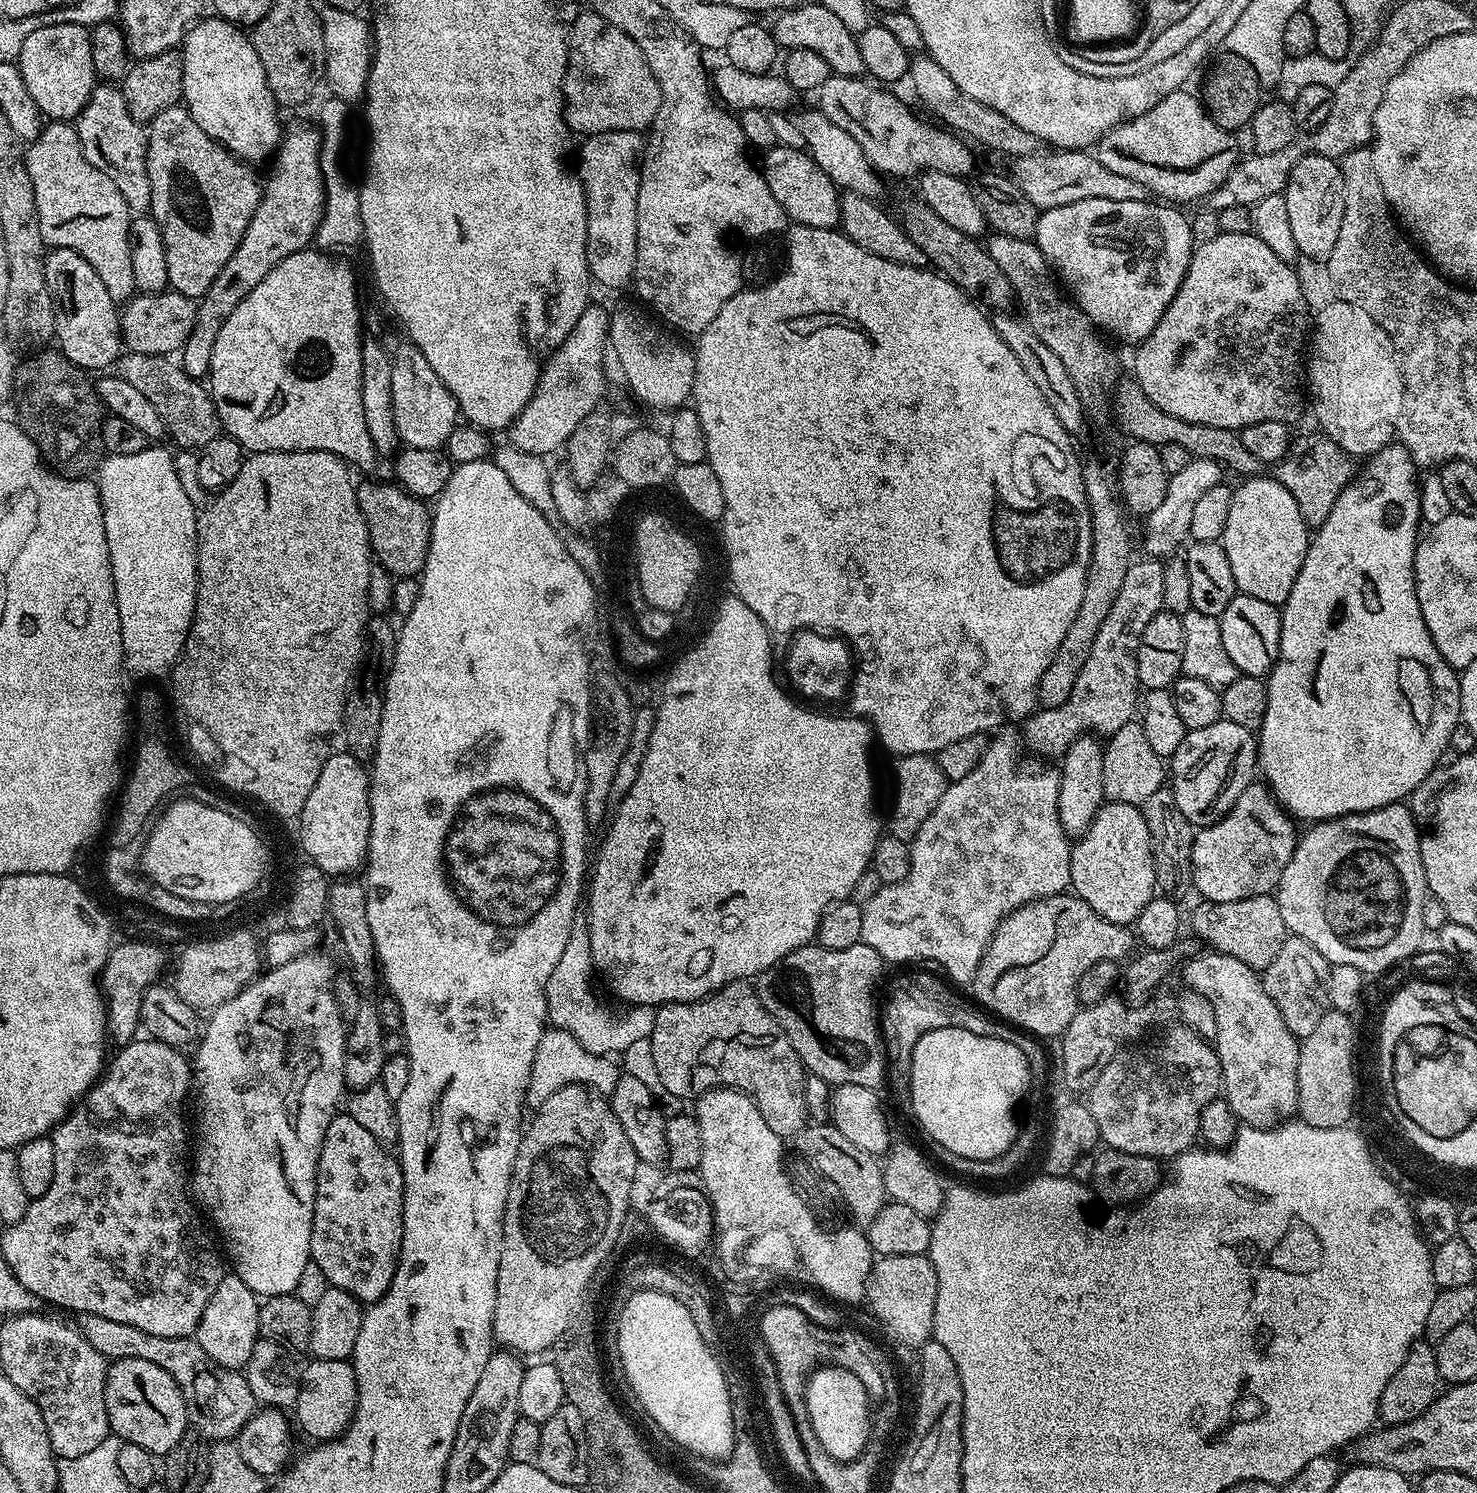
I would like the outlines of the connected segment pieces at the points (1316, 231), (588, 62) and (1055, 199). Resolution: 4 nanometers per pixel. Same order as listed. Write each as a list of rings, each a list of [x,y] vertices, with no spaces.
[[[1305,154],[1288,175],[1288,185],[1283,193],[1297,253],[1312,260],[1327,261],[1334,250],[1334,242],[1338,242],[1344,213],[1344,183],[1339,163],[1330,156]]]
[[[584,10],[572,23],[572,32],[568,36],[568,69],[564,79],[564,121],[573,133],[591,134],[606,130],[634,130],[643,133],[651,129],[660,109],[660,87],[646,62],[642,50],[618,26],[610,26],[606,18],[596,12]]]
[[[1041,150],[1032,156],[1017,156],[1011,161],[1010,179],[1041,210],[1082,202],[1086,198],[1106,198],[1110,202],[1148,200],[1150,193],[1142,182],[1134,182],[1123,174],[1106,170],[1102,162],[1088,150]]]

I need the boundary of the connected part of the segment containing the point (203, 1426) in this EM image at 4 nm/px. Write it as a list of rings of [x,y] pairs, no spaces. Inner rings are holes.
[[[83,1314],[78,1327],[84,1337],[111,1362],[122,1358],[146,1358],[154,1366],[162,1366],[170,1378],[182,1390],[182,1398],[188,1403],[190,1424],[201,1436],[212,1442],[228,1442],[239,1436],[242,1426],[258,1410],[258,1405],[243,1371],[220,1368],[192,1336],[182,1338],[158,1338],[158,1334],[146,1334],[138,1326],[126,1326],[126,1322],[113,1322],[98,1314]]]

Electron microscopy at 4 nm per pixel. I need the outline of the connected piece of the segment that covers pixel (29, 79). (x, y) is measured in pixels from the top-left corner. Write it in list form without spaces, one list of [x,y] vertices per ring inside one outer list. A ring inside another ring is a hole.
[[[55,24],[34,30],[26,38],[26,46],[22,46],[18,67],[41,117],[52,122],[75,121],[98,83],[89,29],[77,24]]]

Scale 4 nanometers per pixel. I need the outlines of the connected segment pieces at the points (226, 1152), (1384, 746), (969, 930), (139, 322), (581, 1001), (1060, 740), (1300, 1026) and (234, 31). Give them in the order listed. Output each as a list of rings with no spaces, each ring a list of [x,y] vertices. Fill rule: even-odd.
[[[320,950],[302,954],[301,957],[294,958],[293,961],[286,962],[285,965],[278,965],[276,967],[269,967],[267,971],[256,977],[251,984],[248,984],[242,989],[237,996],[230,998],[225,1004],[219,1004],[211,1013],[212,1016],[208,1020],[208,1025],[203,1025],[202,1035],[199,1037],[198,1045],[200,1049],[196,1052],[196,1060],[194,1056],[194,1100],[196,1096],[196,1132],[194,1128],[194,1196],[198,1201],[199,1207],[206,1213],[208,1211],[207,1219],[213,1220],[216,1223],[216,1228],[222,1235],[228,1239],[228,1252],[232,1255],[232,1264],[230,1260],[230,1268],[235,1276],[242,1278],[242,1282],[246,1282],[246,1286],[250,1286],[250,1290],[256,1293],[257,1297],[267,1298],[269,1296],[285,1295],[286,1288],[284,1288],[284,1280],[292,1280],[296,1276],[296,1268],[309,1267],[310,1257],[312,1251],[310,1250],[310,1234],[312,1233],[312,1223],[314,1222],[314,1202],[316,1201],[316,1167],[318,1166],[318,1158],[322,1150],[322,1142],[326,1138],[326,1130],[330,1126],[330,1122],[338,1114],[339,1106],[342,1104],[342,1096],[340,1100],[340,1088],[342,1089],[342,1077],[339,1071],[334,1072],[316,1072],[316,1064],[320,1064],[323,1060],[334,1060],[334,1062],[341,1059],[342,1051],[342,1028],[340,1030],[340,1020],[342,1021],[342,1013],[339,1004],[336,1002],[336,997],[333,992],[334,975],[332,976],[332,960],[328,956],[323,956]]]
[[[1387,446],[1381,448],[1379,452],[1372,453],[1367,457],[1364,469],[1359,469],[1358,475],[1348,484],[1340,493],[1334,502],[1334,508],[1330,510],[1330,516],[1326,518],[1326,522],[1322,522],[1320,528],[1315,529],[1314,535],[1311,537],[1308,545],[1308,553],[1302,562],[1302,570],[1298,570],[1298,578],[1294,578],[1294,590],[1290,590],[1288,601],[1282,605],[1280,613],[1280,657],[1276,660],[1276,665],[1272,667],[1271,672],[1266,677],[1268,686],[1268,701],[1266,702],[1266,712],[1262,718],[1258,729],[1258,772],[1262,777],[1263,783],[1272,789],[1272,795],[1281,809],[1293,821],[1308,820],[1307,822],[1319,822],[1321,820],[1333,820],[1339,816],[1349,816],[1350,814],[1358,814],[1359,812],[1369,812],[1375,808],[1381,808],[1387,804],[1401,803],[1405,798],[1411,797],[1412,791],[1416,789],[1425,778],[1432,773],[1439,765],[1439,758],[1443,751],[1449,749],[1450,734],[1454,734],[1454,726],[1461,723],[1460,716],[1460,677],[1457,669],[1444,661],[1442,654],[1438,650],[1438,646],[1434,646],[1434,642],[1430,638],[1430,630],[1426,630],[1426,622],[1422,618],[1422,610],[1418,606],[1418,594],[1416,593],[1416,580],[1414,578],[1414,558],[1416,557],[1416,546],[1418,543],[1418,535],[1416,531],[1422,527],[1422,519],[1420,517],[1420,489],[1417,484],[1418,473],[1417,465],[1412,463],[1412,456],[1402,446]]]
[[[1004,730],[999,733],[997,740],[989,739],[987,748],[982,754],[981,761],[978,762],[974,770],[970,771],[961,780],[953,780],[949,783],[948,789],[938,798],[938,806],[926,822],[917,830],[914,839],[911,841],[912,857],[910,858],[910,874],[902,878],[902,882],[897,884],[883,885],[870,902],[866,902],[862,907],[862,941],[869,944],[889,965],[892,964],[916,964],[919,960],[929,960],[932,964],[944,968],[944,972],[956,984],[971,985],[974,974],[978,970],[980,960],[984,957],[984,951],[988,948],[988,943],[992,941],[994,930],[1000,922],[1015,908],[1021,908],[1027,904],[1032,904],[1035,900],[1043,900],[1045,896],[1058,896],[1069,891],[1072,879],[1070,878],[1070,860],[1072,858],[1072,844],[1070,838],[1062,830],[1062,822],[1058,818],[1058,786],[1060,785],[1060,774],[1055,767],[1047,768],[1040,764],[1037,768],[1031,768],[1024,760],[1019,760],[1022,740],[1016,736],[1012,730]]]
[[[171,290],[137,294],[120,312],[120,335],[128,352],[168,356],[179,353],[184,347],[186,338],[190,338],[190,330],[194,330],[195,317],[196,304],[191,296]]]
[[[578,916],[571,924],[566,947],[558,958],[554,973],[550,974],[544,987],[549,1023],[553,1027],[566,1030],[583,1049],[589,1050],[596,1056],[623,1054],[631,1043],[651,1039],[657,1007],[637,1004],[629,1007],[623,1016],[610,1016],[592,990],[592,976],[594,977],[594,966],[590,954],[587,919]]]
[[[1140,558],[1137,564],[1136,561],[1129,563],[1126,578],[1122,578],[1122,586],[1118,589],[1118,598],[1114,598],[1114,606],[1110,606],[1106,613],[1098,638],[1094,638],[1094,647],[1090,649],[1090,658],[1086,658],[1082,671],[1078,673],[1074,690],[1070,690],[1070,698],[1057,708],[1033,711],[1023,721],[1022,740],[1027,747],[1029,744],[1044,756],[1060,758],[1080,736],[1095,734],[1107,738],[1122,730],[1122,726],[1133,723],[1142,692],[1136,661],[1138,642],[1150,618],[1163,609],[1163,572],[1164,564],[1156,558]]]
[[[1289,935],[1282,942],[1278,954],[1274,954],[1274,962],[1270,966],[1262,969],[1262,979],[1266,994],[1270,994],[1270,999],[1274,1001],[1274,1006],[1278,1006],[1278,1014],[1282,1014],[1282,1022],[1298,1038],[1308,1036],[1314,1031],[1314,1026],[1318,1026],[1318,1018],[1326,1010],[1328,1002],[1328,959],[1310,942],[1302,938]]]
[[[212,14],[201,18],[188,29],[188,35],[182,41],[184,57],[184,94],[183,103],[188,113],[198,122],[198,126],[210,138],[214,138],[227,152],[233,152],[239,160],[257,166],[275,153],[280,147],[282,127],[276,117],[278,105],[270,86],[266,82],[266,70],[258,50],[254,50],[249,33],[239,24],[231,24]]]

